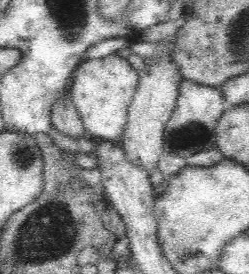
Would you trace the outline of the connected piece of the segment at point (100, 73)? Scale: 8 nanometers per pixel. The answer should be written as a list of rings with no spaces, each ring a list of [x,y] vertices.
[[[116,52],[108,58],[84,58],[73,73],[70,95],[86,135],[120,141],[126,127],[127,112],[138,86],[139,71]]]

